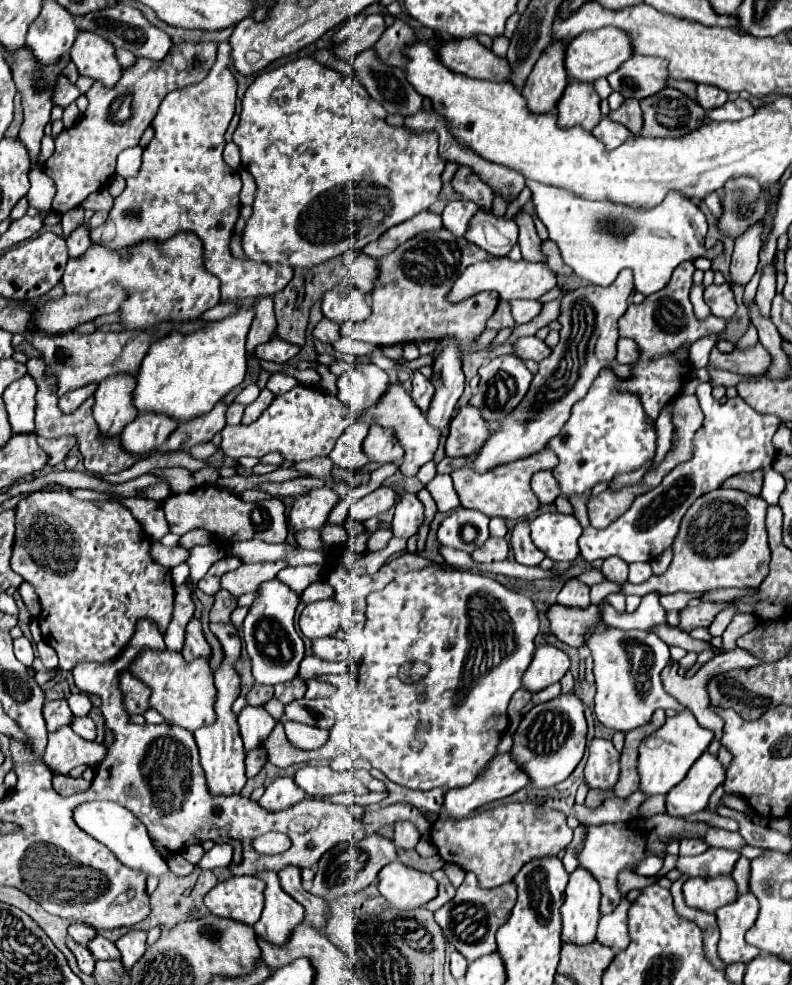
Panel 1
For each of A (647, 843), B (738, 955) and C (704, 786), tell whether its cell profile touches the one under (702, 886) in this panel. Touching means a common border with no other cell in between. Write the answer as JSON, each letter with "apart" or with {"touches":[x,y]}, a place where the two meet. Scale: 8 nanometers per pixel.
{"A":"apart","B":{"touches":[726,904]},"C":"apart"}

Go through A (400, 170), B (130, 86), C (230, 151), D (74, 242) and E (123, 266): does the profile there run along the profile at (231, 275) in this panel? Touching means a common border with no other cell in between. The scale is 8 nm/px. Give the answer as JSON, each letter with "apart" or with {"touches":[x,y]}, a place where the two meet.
{"A":{"touches":[271,264]},"B":{"touches":[187,86]},"C":{"touches":[224,159]},"D":{"touches":[89,235]},"E":{"touches":[164,241]}}

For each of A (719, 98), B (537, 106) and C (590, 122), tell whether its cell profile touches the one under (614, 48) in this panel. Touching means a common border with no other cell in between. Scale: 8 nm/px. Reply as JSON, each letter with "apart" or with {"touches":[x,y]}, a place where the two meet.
{"A":"apart","B":{"touches":[563,63]},"C":{"touches":[581,81]}}

